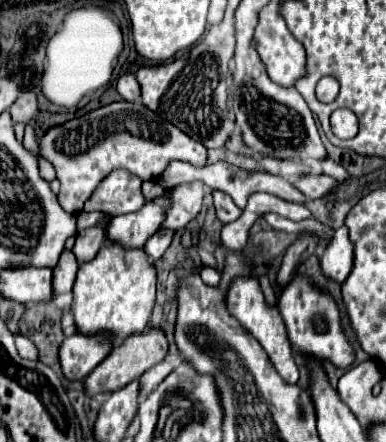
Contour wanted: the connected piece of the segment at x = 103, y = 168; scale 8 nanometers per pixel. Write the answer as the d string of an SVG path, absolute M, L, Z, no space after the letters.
M113 102L91 110L61 126L51 126L39 140L39 154L49 160L61 182L59 204L65 212L79 214L85 200L97 188L99 180L113 168L125 168L141 180L155 180L169 160L187 160L191 164L207 162L203 144L191 140L171 122L163 120L141 102Z

